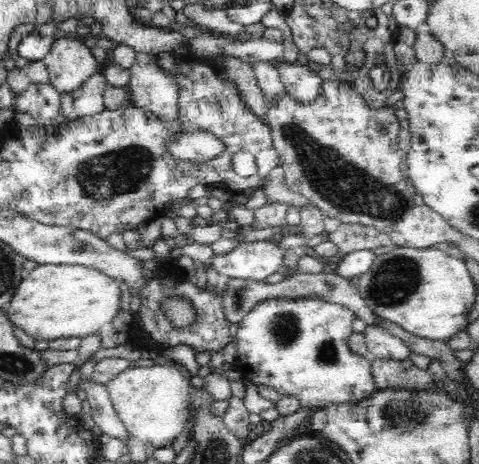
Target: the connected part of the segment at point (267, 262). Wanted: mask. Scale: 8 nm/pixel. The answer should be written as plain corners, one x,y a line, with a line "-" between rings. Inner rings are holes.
272,241
244,243
226,255
214,256
211,265
222,278
240,278
264,282
266,277
280,271
286,251

